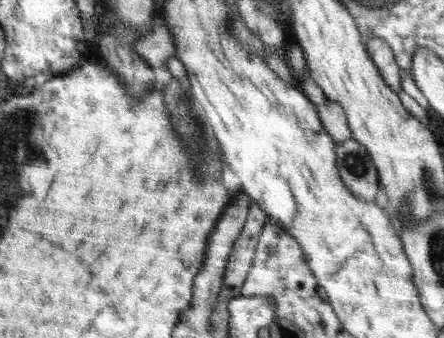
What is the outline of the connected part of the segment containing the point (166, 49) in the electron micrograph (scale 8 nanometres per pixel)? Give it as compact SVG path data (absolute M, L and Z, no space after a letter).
M168 26L158 27L156 33L152 32L144 39L136 40L132 47L138 53L138 57L144 59L152 68L166 68L168 59L176 55L174 36L172 36L172 30Z

